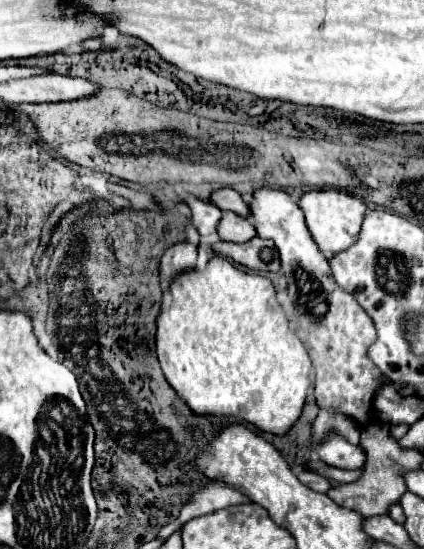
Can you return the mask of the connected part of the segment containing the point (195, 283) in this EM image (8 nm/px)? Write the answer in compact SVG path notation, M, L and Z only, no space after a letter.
M216 255L204 271L180 275L170 285L170 293L174 297L172 307L158 317L156 353L168 383L186 401L190 411L218 419L236 417L252 423L260 431L286 435L298 423L308 389L312 387L312 361L298 335L288 327L272 281L264 275L240 271Z

